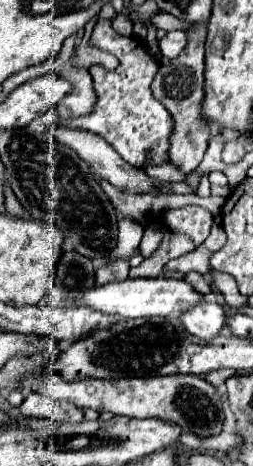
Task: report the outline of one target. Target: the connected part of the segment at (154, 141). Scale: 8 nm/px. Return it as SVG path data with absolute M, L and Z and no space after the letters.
M110 19L98 21L90 43L94 47L100 47L116 55L120 61L118 69L106 71L104 67L98 67L98 65L90 67L90 75L94 79L94 93L96 93L94 111L78 119L56 117L54 123L58 127L82 129L82 131L90 131L102 137L106 143L110 143L118 151L118 155L122 155L124 161L128 161L134 167L162 165L168 161L168 147L170 147L168 137L172 133L172 117L166 111L166 107L158 99L152 97L152 91L150 91L150 83L154 75L158 73L160 65L150 59L142 41L134 37L118 35L110 23L112 23Z

